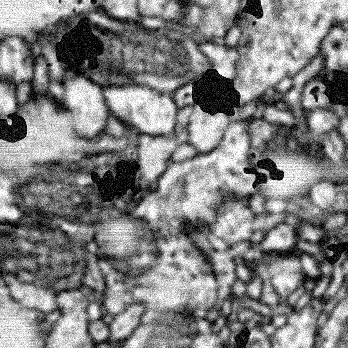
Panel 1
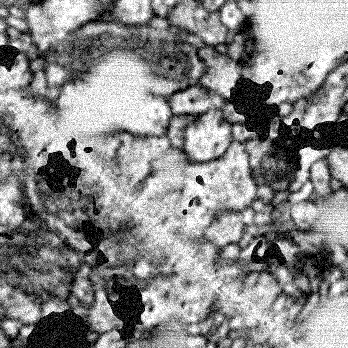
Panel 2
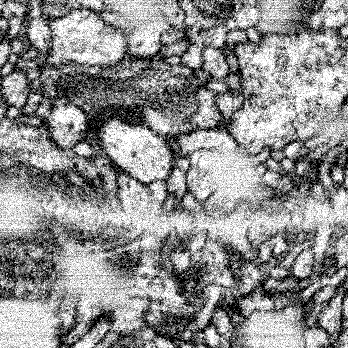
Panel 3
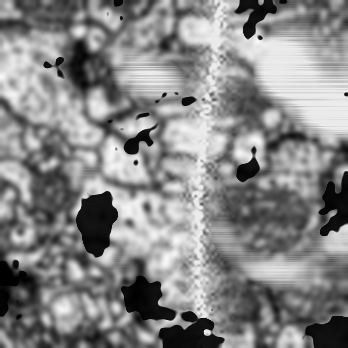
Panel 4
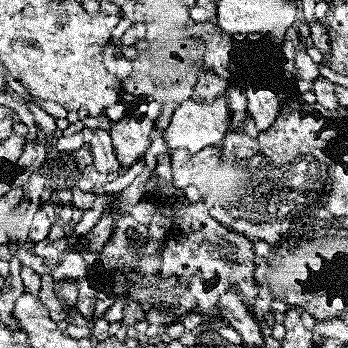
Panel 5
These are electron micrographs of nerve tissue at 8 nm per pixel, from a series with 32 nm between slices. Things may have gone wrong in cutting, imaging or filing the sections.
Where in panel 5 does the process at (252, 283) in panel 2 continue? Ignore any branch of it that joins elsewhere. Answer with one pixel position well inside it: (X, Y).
(65, 290)

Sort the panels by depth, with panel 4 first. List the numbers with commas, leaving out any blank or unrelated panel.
4, 2, 1, 3, 5

